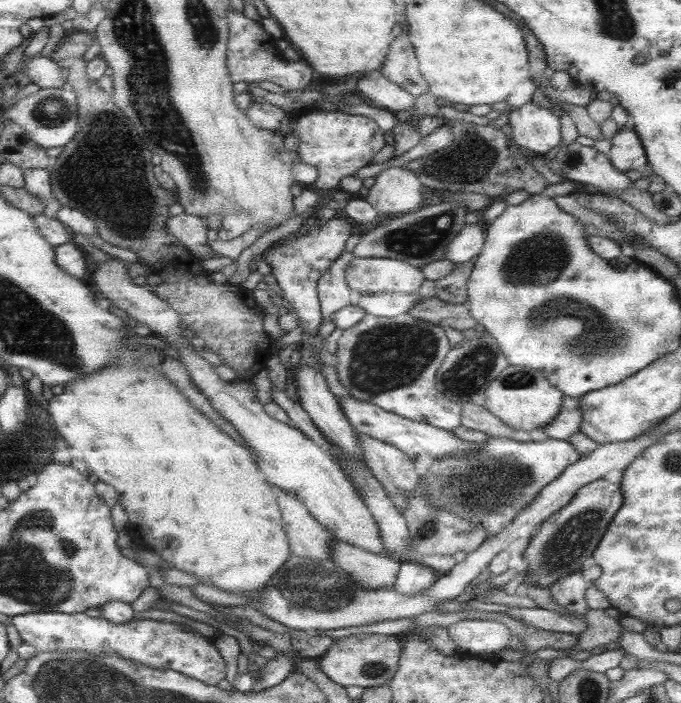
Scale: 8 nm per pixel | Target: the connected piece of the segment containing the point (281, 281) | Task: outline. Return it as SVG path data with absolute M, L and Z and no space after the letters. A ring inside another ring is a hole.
M332 218L319 227L309 229L305 236L277 240L277 243L267 247L261 254L261 257L267 260L271 268L270 273L281 289L282 299L291 306L292 313L298 320L298 326L301 327L303 338L321 339L317 335L322 316L316 295L316 282L323 271L341 254L350 234L351 229L348 223Z

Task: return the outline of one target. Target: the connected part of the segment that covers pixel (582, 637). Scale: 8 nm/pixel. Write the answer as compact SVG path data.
M588 608L583 615L586 622L585 631L578 634L577 643L569 648L570 653L579 651L591 651L596 646L603 646L617 641L623 631L622 626L603 610Z

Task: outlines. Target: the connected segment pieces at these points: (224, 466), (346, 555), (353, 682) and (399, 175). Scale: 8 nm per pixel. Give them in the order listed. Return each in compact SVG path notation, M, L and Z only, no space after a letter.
M132 360L132 362L116 362L101 370L96 370L93 374L84 374L63 384L63 391L59 395L53 395L45 409L50 416L55 432L69 450L80 461L85 462L88 474L95 476L99 482L115 490L117 504L125 511L129 524L133 524L133 530L137 532L135 534L138 538L135 538L136 543L145 546L148 552L157 554L161 560L171 564L174 569L194 576L197 583L211 585L229 594L240 594L242 598L245 598L247 604L247 598L256 596L260 592L259 589L263 589L271 581L279 567L287 560L290 555L290 546L283 532L275 492L257 470L249 451L231 439L229 434L219 430L219 427L215 426L215 423L211 422L209 418L195 410L178 391L178 388L173 386L158 370L155 370L154 366Z
M335 538L330 558L351 581L369 591L391 589L401 563L392 556L377 556Z
M360 633L333 639L331 645L318 658L317 666L331 682L338 685L371 687L385 685L398 665L402 644L395 635Z
M387 168L367 182L365 200L377 214L402 215L422 206L421 181L409 169Z

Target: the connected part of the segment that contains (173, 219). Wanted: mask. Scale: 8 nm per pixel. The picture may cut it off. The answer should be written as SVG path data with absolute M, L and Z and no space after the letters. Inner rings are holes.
M183 213L170 215L166 220L167 232L175 238L187 251L198 259L212 258L207 242L211 233L206 227L203 217Z

